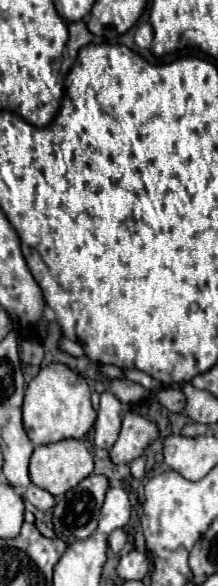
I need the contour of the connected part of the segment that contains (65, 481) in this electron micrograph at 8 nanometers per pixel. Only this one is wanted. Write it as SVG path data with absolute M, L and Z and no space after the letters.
M63 439L57 443L39 445L39 447L35 447L35 451L31 455L29 473L31 473L33 485L59 497L59 495L65 495L69 489L73 489L81 479L85 479L93 473L93 455L87 447L87 443L77 441L77 439Z

